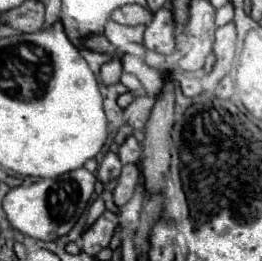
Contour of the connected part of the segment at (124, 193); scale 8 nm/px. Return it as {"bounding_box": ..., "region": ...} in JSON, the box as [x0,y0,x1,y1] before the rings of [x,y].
{"bounding_box":[113,164,139,206],"region":[[[125,164],[121,170],[121,176],[117,180],[117,186],[113,190],[113,202],[115,206],[127,204],[127,200],[133,196],[133,190],[139,182],[139,170],[133,164]]]}

